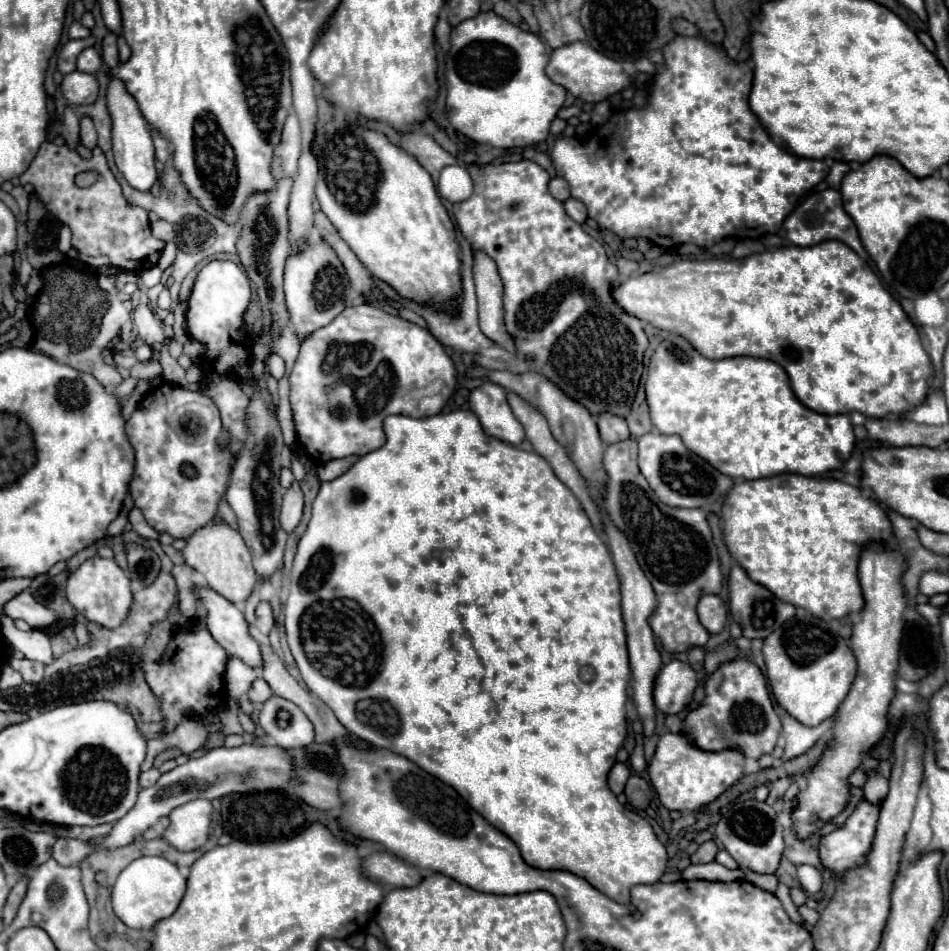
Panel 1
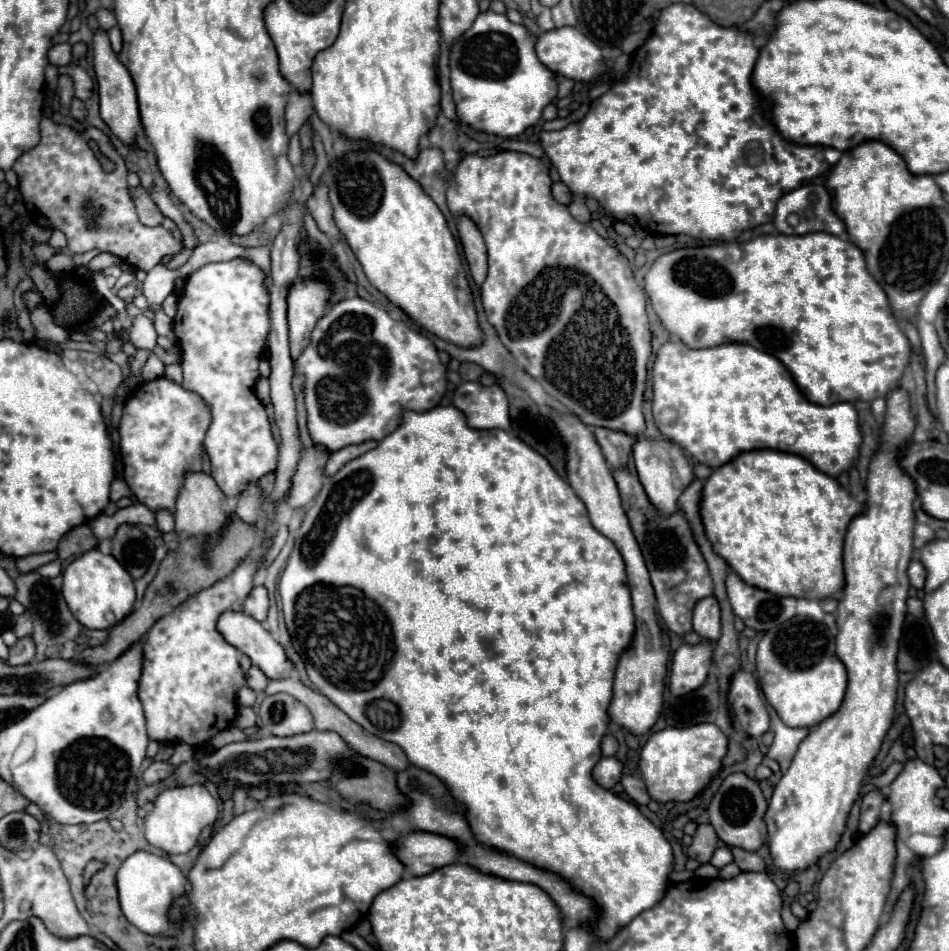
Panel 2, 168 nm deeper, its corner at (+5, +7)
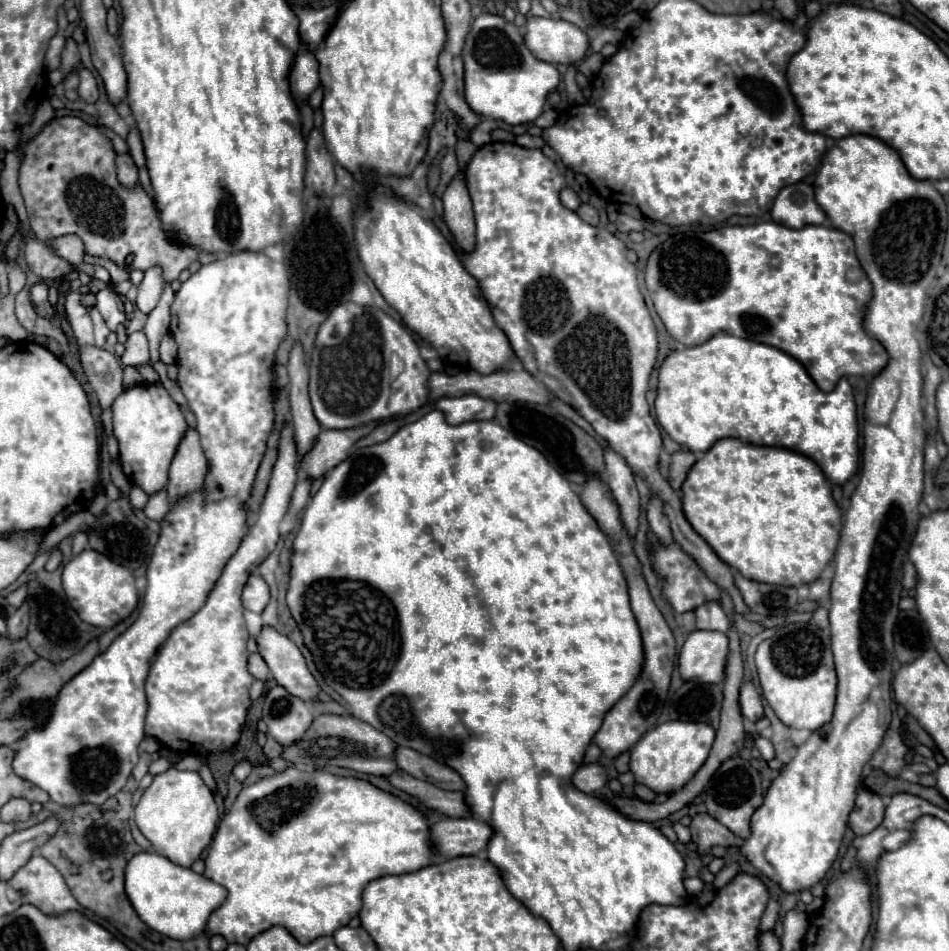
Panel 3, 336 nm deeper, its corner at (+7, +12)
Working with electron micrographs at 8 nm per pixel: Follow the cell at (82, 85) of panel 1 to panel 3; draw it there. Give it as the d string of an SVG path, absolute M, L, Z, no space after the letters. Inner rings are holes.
M83 69L79 77L81 77L81 83L79 83L79 95L81 95L81 99L87 101L87 103L95 103L99 99L99 87L97 87L97 81L95 81L93 73Z

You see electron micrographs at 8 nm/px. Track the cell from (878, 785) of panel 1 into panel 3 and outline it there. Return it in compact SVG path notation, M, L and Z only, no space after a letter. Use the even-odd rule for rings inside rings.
M857 789L855 807L849 815L849 827L855 835L867 835L871 833L883 819L885 805L879 795L871 793L869 789Z

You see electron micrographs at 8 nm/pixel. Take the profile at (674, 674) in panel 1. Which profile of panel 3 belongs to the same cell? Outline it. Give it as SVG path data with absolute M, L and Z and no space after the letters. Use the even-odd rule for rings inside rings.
M693 631L679 655L679 671L685 681L723 683L729 639L721 631Z

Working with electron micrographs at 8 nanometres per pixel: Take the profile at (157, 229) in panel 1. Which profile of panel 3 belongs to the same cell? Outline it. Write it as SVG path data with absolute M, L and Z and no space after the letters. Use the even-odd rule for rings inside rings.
M121 153L121 155L117 155L115 165L117 165L119 181L121 181L125 187L133 187L133 185L137 185L137 181L139 181L137 165L133 163L133 159L131 159L129 153Z

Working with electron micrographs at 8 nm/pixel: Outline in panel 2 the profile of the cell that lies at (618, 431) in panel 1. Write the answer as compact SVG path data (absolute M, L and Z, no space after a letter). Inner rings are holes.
M595 428L595 438L607 458L607 462L611 464L611 468L621 468L627 464L631 446L633 446L633 438L627 436L625 432L615 432L609 428Z

